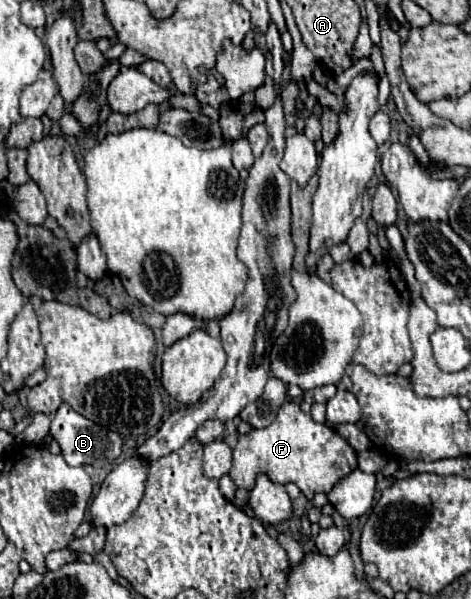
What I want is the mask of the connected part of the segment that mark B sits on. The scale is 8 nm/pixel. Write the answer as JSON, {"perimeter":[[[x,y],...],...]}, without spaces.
{"perimeter":[[[63,403],[57,413],[51,417],[51,437],[61,445],[61,453],[69,465],[93,465],[93,467],[107,467],[111,465],[121,453],[121,437],[83,415],[75,413],[69,403]]]}

